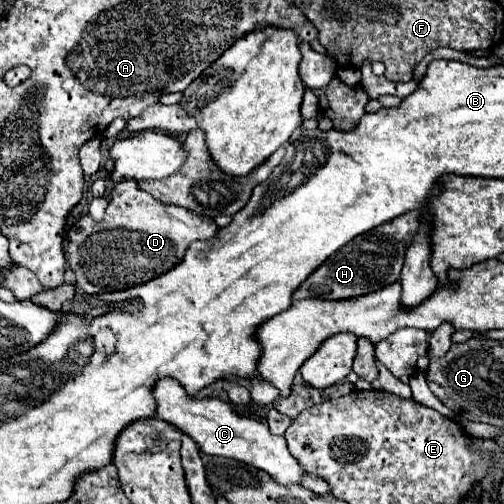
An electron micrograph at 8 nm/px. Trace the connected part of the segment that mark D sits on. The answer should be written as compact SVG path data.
M123 180L111 192L111 202L105 210L103 222L95 224L89 214L81 216L75 226L71 226L67 234L67 260L71 270L77 274L77 286L87 294L103 294L115 292L123 288L131 288L137 284L145 284L155 276L165 274L167 270L175 268L191 242L195 240L209 240L219 232L219 226L209 216L197 216L195 212L179 206L167 206L149 196L147 192L139 190L135 180Z

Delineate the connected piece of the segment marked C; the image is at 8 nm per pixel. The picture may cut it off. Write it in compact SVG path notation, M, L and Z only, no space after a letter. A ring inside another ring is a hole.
M171 378L159 380L159 384L155 384L153 388L153 396L157 404L155 416L163 418L169 424L175 424L183 434L191 436L201 448L201 452L251 464L267 472L273 480L277 480L283 486L301 484L303 474L307 474L307 470L289 454L289 448L283 436L273 436L267 424L259 420L239 416L231 408L229 402L223 402L221 398L215 398L215 396L207 396L207 398L187 396L185 388L177 380L171 380Z

